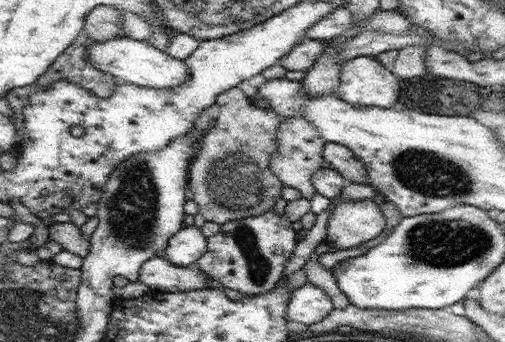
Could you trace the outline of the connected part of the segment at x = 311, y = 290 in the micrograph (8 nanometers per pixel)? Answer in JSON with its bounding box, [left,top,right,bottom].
[286,282,334,326]

